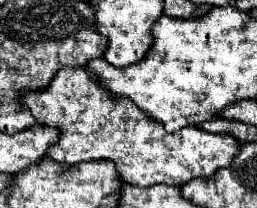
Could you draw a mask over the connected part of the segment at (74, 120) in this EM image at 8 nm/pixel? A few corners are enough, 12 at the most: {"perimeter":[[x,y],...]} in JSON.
{"perimeter":[[85,68],[19,100],[59,130],[47,158],[111,160],[131,186],[213,176],[233,136],[173,134]]}

